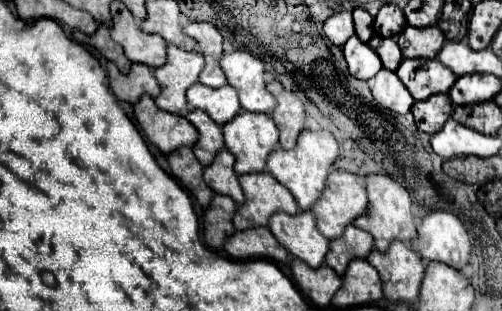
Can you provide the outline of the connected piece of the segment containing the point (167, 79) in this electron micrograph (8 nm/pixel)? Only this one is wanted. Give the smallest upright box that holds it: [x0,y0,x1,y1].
[154,46,204,114]

